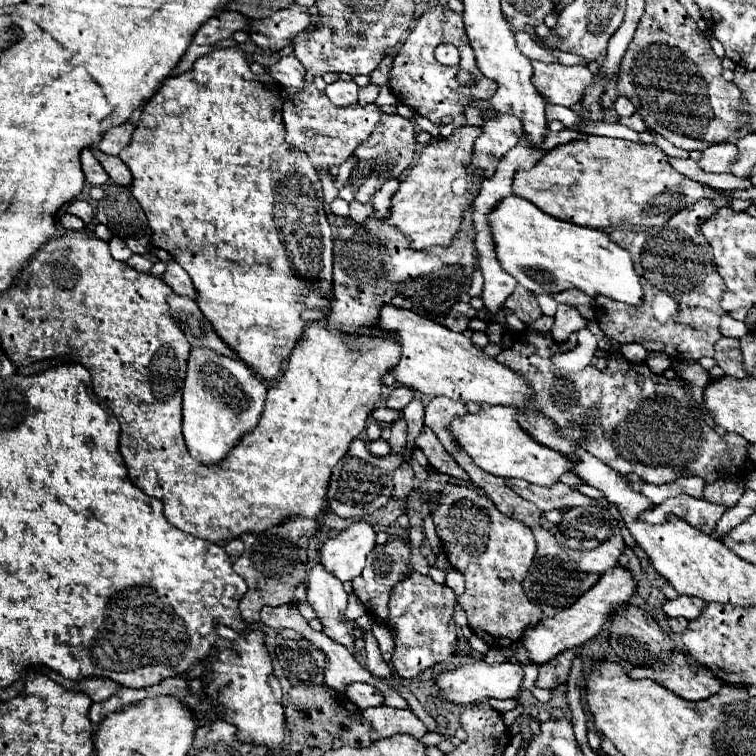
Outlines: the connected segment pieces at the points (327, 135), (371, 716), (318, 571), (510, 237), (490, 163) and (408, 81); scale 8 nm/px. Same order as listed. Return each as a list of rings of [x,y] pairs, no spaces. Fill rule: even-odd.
[[[283,56],[277,64],[271,66],[271,72],[269,72],[281,86],[283,86],[283,124],[285,124],[285,142],[291,144],[293,148],[299,148],[303,152],[309,154],[311,162],[315,168],[323,168],[323,170],[329,170],[331,166],[337,166],[341,162],[345,162],[357,148],[359,142],[363,142],[371,132],[373,128],[381,122],[381,114],[383,110],[377,106],[377,104],[367,104],[367,106],[361,106],[361,104],[355,104],[355,106],[345,106],[345,108],[337,108],[327,96],[321,94],[321,90],[317,90],[313,84],[307,84],[303,80],[301,74],[305,74],[305,66],[295,58],[295,56]]]
[[[383,704],[375,708],[365,708],[363,716],[365,720],[371,722],[373,742],[395,736],[395,734],[413,734],[415,738],[421,738],[427,734],[425,724],[411,710],[399,710],[399,708],[391,708]]]
[[[315,564],[307,576],[307,602],[315,608],[317,618],[323,622],[323,632],[355,654],[353,628],[345,620],[347,592],[343,590],[341,580],[337,580],[337,576],[327,572],[321,564]]]
[[[515,194],[503,198],[487,214],[487,222],[501,268],[513,274],[527,290],[535,294],[557,294],[561,290],[579,288],[589,296],[601,294],[631,306],[643,302],[643,290],[629,252],[613,244],[605,232],[557,220]]]
[[[509,114],[483,116],[481,136],[475,140],[469,173],[475,169],[483,171],[486,178],[493,176],[498,158],[503,158],[521,138],[521,122]]]
[[[437,4],[431,6],[427,12],[423,12],[423,16],[417,20],[415,28],[411,30],[409,38],[405,40],[405,44],[399,48],[393,66],[389,70],[389,88],[393,90],[393,94],[397,96],[397,100],[401,104],[407,104],[409,108],[413,108],[417,114],[425,116],[427,120],[431,120],[441,136],[449,136],[453,130],[466,125],[465,120],[465,104],[471,102],[471,98],[483,100],[483,98],[491,98],[497,90],[495,81],[485,78],[479,74],[479,70],[473,70],[475,74],[475,84],[469,87],[461,87],[456,79],[456,66],[444,66],[435,62],[433,58],[433,50],[437,44],[447,42],[447,44],[455,44],[463,56],[461,58],[473,58],[467,46],[467,38],[465,38],[465,26],[463,26],[463,14],[451,10],[449,6]],[[443,118],[451,118],[452,122],[443,122]]]

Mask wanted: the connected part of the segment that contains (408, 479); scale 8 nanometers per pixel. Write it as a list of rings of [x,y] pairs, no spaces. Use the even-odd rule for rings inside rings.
[[[405,462],[399,470],[395,470],[395,474],[393,474],[393,484],[395,484],[393,498],[397,498],[397,500],[407,498],[409,490],[413,488],[413,472],[411,472],[409,462]]]

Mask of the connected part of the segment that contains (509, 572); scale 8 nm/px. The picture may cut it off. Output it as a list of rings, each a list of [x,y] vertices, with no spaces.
[[[447,484],[445,490],[437,494],[437,502],[433,504],[431,518],[443,542],[445,556],[465,576],[465,592],[457,598],[457,602],[467,612],[472,632],[475,632],[489,646],[499,650],[519,642],[527,628],[541,622],[541,610],[529,602],[529,598],[525,596],[521,588],[521,582],[527,576],[527,570],[537,550],[531,530],[523,522],[501,514],[497,506],[485,494],[481,494],[475,486],[459,486],[459,484]]]

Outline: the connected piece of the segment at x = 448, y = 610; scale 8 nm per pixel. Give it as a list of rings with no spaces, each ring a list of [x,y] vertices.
[[[413,572],[409,578],[399,582],[389,598],[389,626],[395,632],[393,670],[401,678],[417,678],[427,668],[445,662],[457,650],[457,624],[453,620],[455,592],[433,582],[431,576]]]

